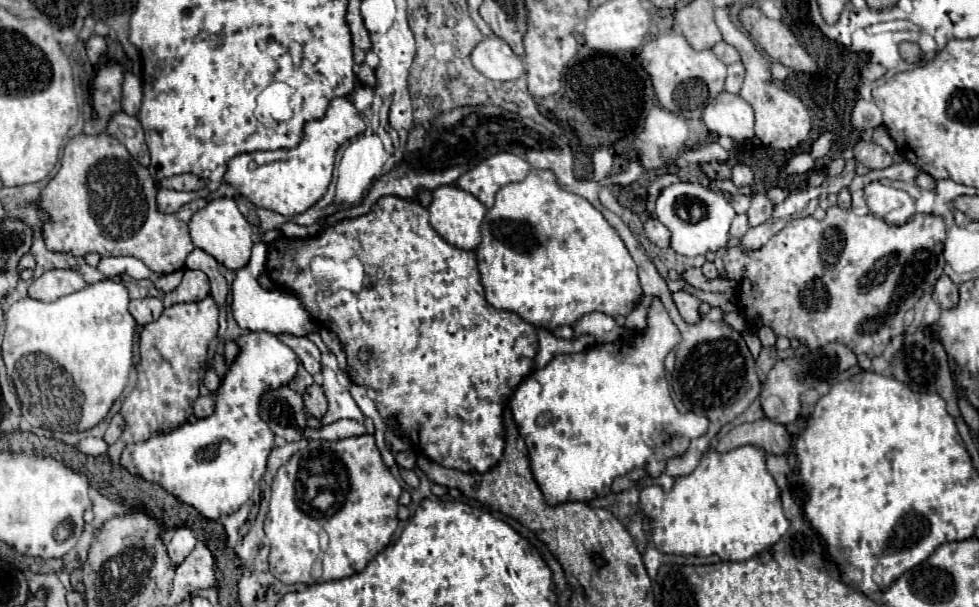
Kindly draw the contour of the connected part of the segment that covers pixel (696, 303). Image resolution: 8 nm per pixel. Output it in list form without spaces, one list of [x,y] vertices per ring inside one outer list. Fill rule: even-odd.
[[[677,292],[677,294],[673,294],[673,300],[685,322],[695,324],[699,320],[699,306],[701,306],[699,298],[695,298],[687,292]]]

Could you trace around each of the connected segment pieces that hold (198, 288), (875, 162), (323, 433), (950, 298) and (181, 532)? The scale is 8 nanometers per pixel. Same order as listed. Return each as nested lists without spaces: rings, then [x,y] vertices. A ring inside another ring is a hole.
[[[185,270],[181,284],[163,296],[163,304],[169,308],[181,302],[199,302],[209,294],[209,278],[199,270]]]
[[[861,140],[855,144],[853,152],[855,152],[855,158],[859,158],[859,162],[871,170],[881,170],[881,168],[887,168],[893,164],[891,156],[875,142]]]
[[[339,420],[331,426],[323,426],[319,430],[305,430],[307,438],[325,438],[325,440],[341,440],[341,438],[351,438],[351,436],[363,436],[365,426],[355,422],[355,420]]]
[[[941,276],[935,284],[933,300],[939,302],[945,310],[955,308],[955,304],[959,304],[959,286],[949,276]]]
[[[177,528],[171,542],[167,544],[167,552],[173,560],[173,564],[181,564],[183,558],[195,548],[195,534],[191,532],[191,528]]]

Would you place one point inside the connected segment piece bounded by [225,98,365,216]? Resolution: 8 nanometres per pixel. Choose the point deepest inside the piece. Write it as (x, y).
(286, 181)

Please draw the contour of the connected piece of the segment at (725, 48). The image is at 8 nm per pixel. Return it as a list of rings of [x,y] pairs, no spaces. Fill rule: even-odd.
[[[727,42],[715,44],[715,46],[713,46],[713,52],[715,52],[715,56],[717,56],[721,62],[725,62],[725,64],[733,64],[733,62],[739,62],[739,60],[741,60],[737,48],[733,48],[733,46],[727,44]]]

